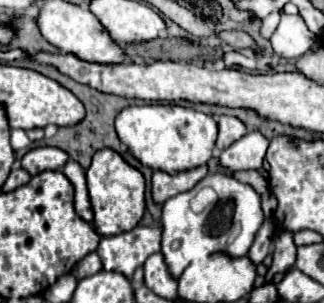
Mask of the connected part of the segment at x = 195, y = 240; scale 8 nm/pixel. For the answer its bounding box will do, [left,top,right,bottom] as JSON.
[160,172,266,280]

